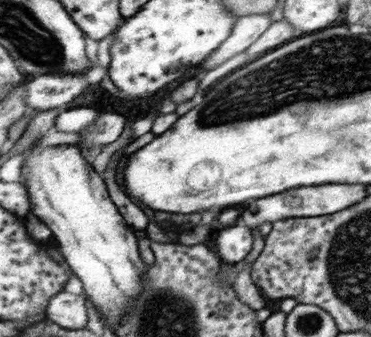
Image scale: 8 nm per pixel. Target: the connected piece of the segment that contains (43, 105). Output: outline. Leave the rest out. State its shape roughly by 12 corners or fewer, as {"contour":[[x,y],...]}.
{"contour":[[54,73],[27,83],[28,111],[70,105],[86,73]]}

